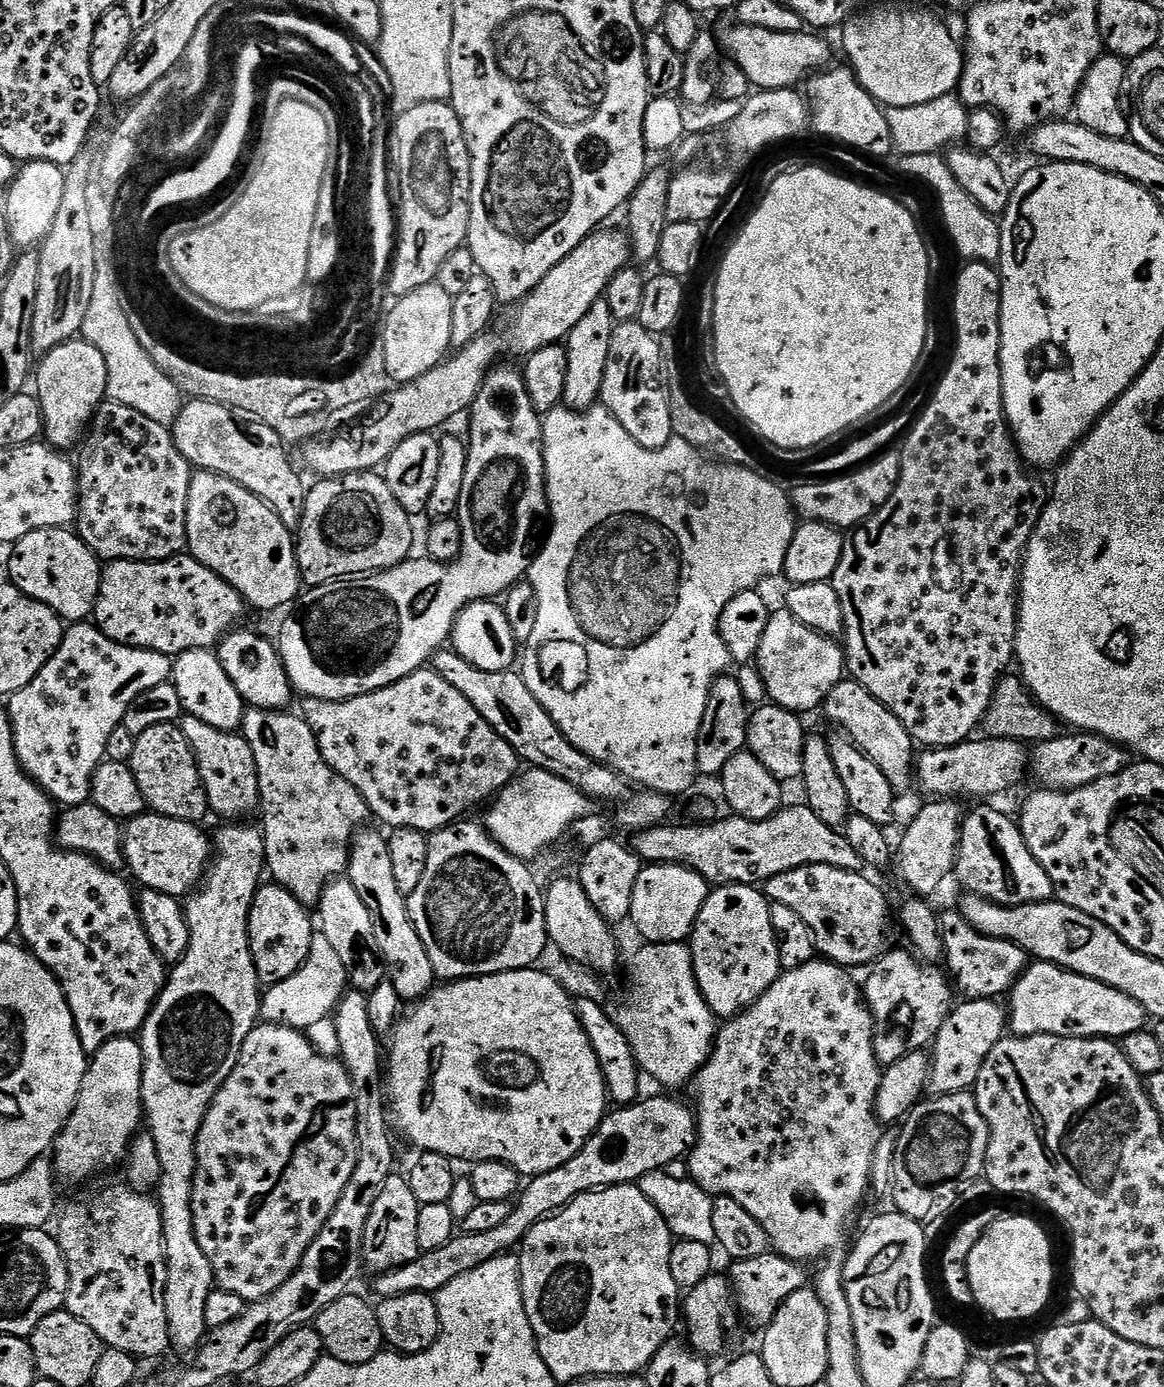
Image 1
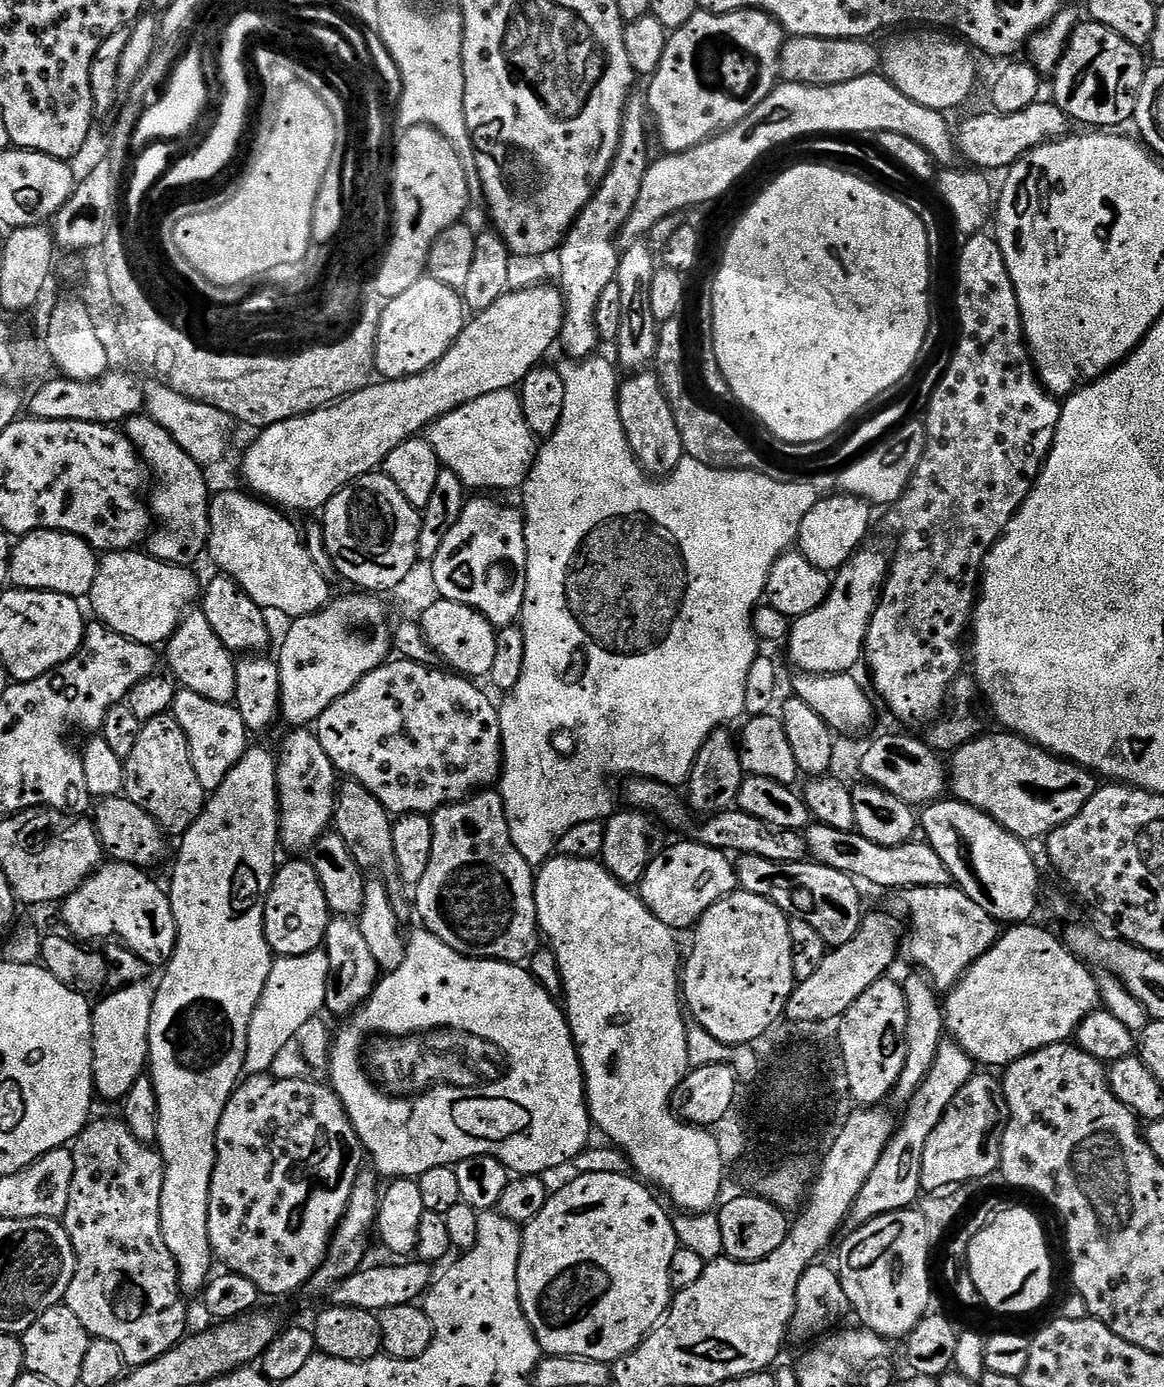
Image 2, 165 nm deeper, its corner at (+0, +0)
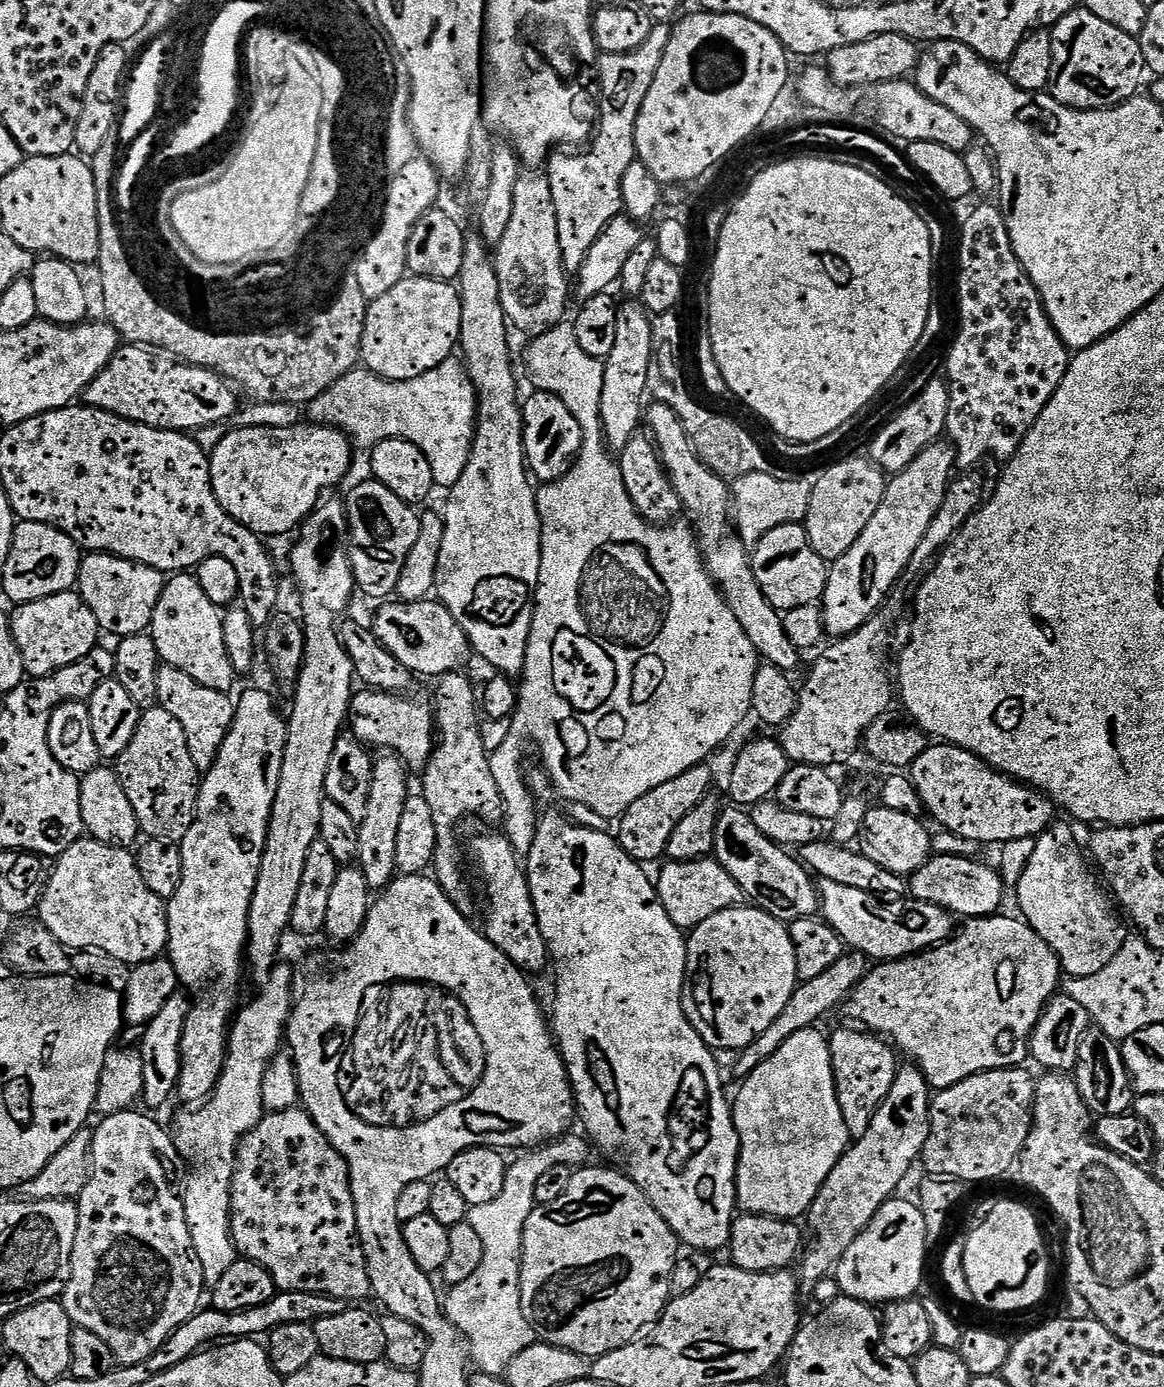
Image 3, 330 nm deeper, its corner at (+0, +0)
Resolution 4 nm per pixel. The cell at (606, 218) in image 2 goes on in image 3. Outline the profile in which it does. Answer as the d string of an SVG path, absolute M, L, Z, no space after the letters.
M656 26L650 38L646 38L638 50L599 57L598 112L604 117L598 120L598 127L587 145L588 152L580 152L577 156L552 154L546 161L546 175L552 186L552 200L558 214L558 236L564 267L569 273L579 273L590 246L598 242L609 222L624 212L623 179L626 178L626 170L630 170L630 166L638 159L638 114L642 110L642 102L646 102L646 94L650 94L650 86L654 82L654 74L658 74L658 66L664 57L669 37L667 27Z

